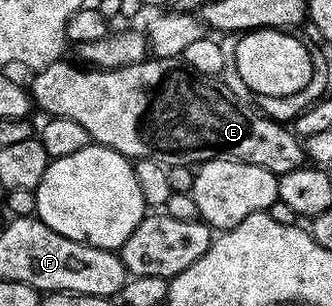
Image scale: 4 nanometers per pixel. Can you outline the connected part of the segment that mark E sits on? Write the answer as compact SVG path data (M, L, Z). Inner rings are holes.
M151 56L142 62L133 63L130 66L122 66L119 69L84 68L82 65L76 64L77 66L74 66L73 63L67 61L68 60L48 62L45 69L34 71L32 78L35 79L29 82L31 101L38 109L40 106L40 108L44 110L44 115L52 118L77 120L77 124L81 124L81 128L85 128L85 132L89 132L92 143L100 146L108 146L110 150L115 150L118 154L123 154L125 157L132 160L151 158L154 162L161 162L166 167L194 167L196 164L202 164L209 160L237 160L245 164L257 164L261 168L265 168L278 176L285 172L293 172L304 165L305 146L294 129L288 128L282 122L274 122L272 118L268 118L266 114L260 112L258 109L252 108L252 110L250 110L250 105L232 94L222 80L219 78L210 78L201 72L193 72L193 68L186 66L179 58L159 58Z

